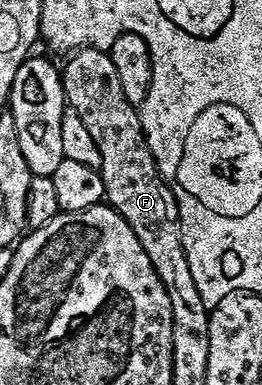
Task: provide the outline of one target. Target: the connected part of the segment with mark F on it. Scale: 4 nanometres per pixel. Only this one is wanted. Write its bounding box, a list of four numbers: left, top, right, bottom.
[63,47,210,368]

